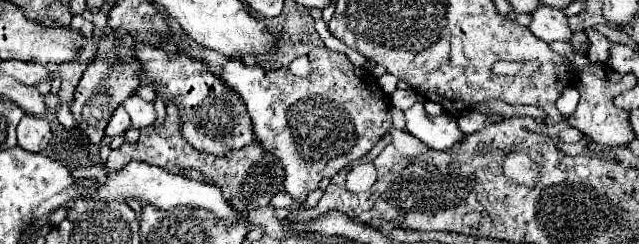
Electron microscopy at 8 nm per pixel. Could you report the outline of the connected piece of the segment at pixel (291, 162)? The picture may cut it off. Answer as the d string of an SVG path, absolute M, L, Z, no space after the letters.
M315 47L309 53L313 71L305 77L297 77L285 67L279 71L263 71L261 67L245 67L237 57L233 57L221 71L223 81L233 87L245 101L247 113L253 121L253 131L267 151L275 155L285 167L285 191L295 201L305 201L305 197L319 187L323 177L337 175L347 165L359 161L371 151L371 147L393 127L391 123L391 101L381 91L377 77L367 69L355 67L347 55L331 51L327 47Z

